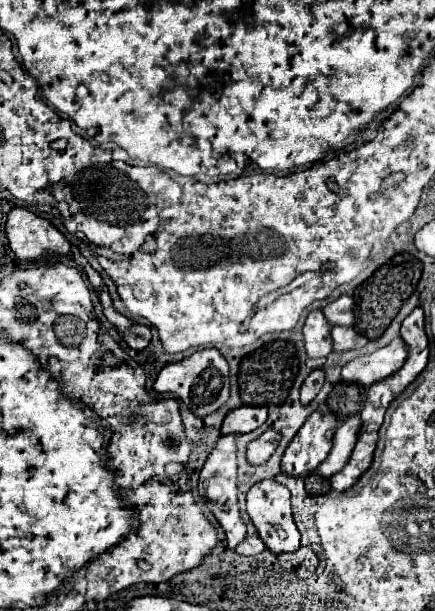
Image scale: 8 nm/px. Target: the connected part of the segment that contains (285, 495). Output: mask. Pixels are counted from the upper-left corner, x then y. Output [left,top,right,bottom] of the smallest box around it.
[248,480,300,552]

